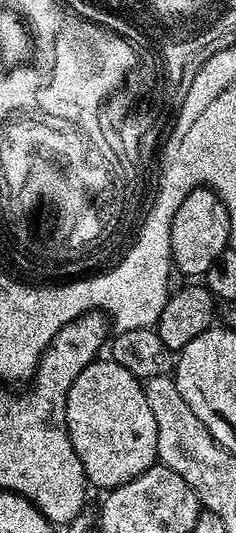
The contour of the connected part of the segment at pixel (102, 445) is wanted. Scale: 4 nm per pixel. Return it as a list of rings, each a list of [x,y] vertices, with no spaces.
[[[94,360],[84,368],[82,375],[78,375],[78,379],[74,379],[66,399],[66,427],[70,443],[82,463],[82,471],[88,476],[89,486],[96,488],[97,485],[103,491],[111,491],[130,483],[142,475],[142,471],[157,464],[158,423],[154,423],[150,403],[146,403],[141,378],[130,375],[130,371],[116,361]]]

